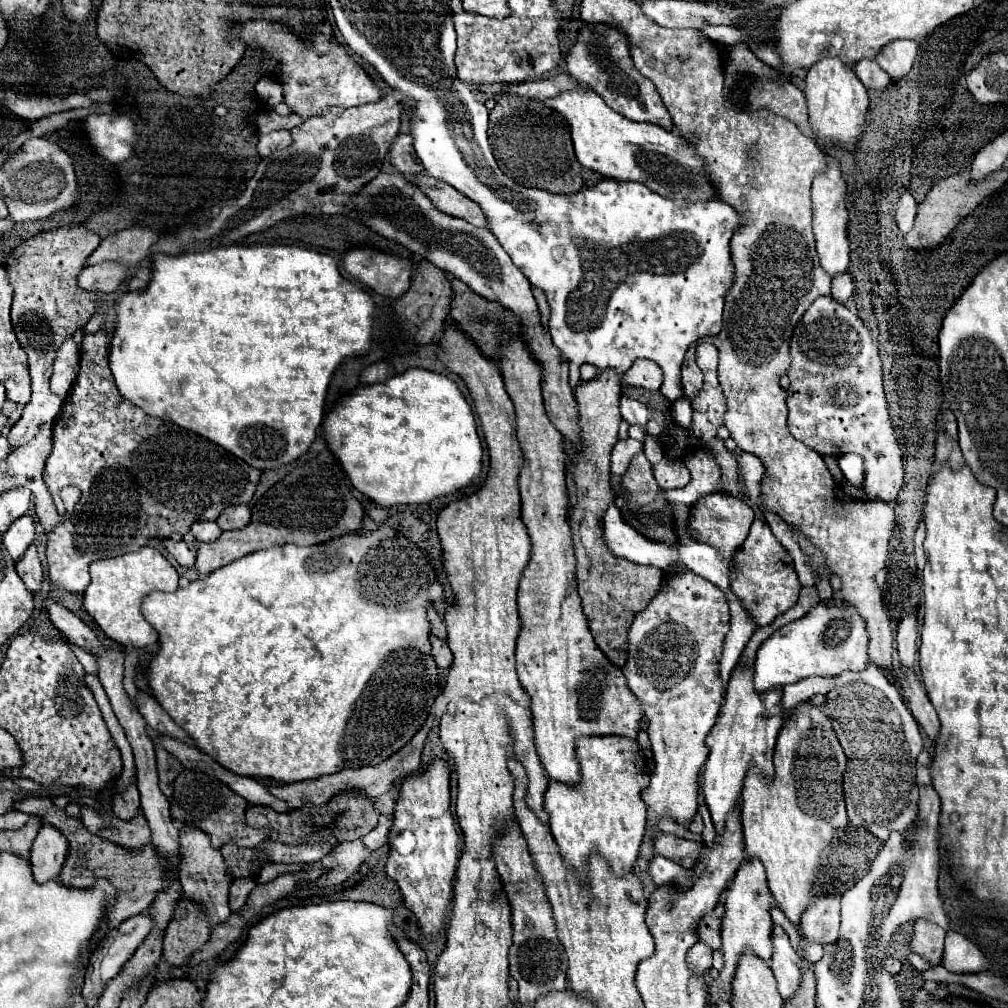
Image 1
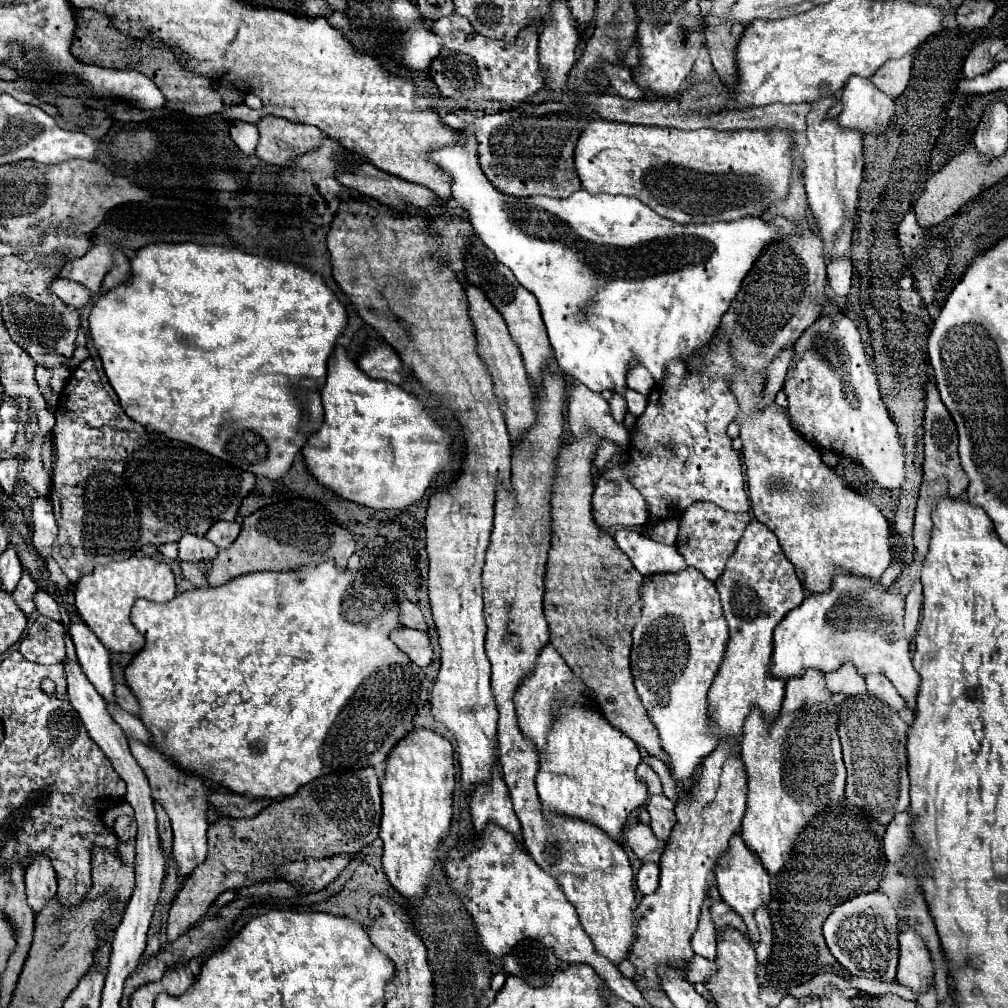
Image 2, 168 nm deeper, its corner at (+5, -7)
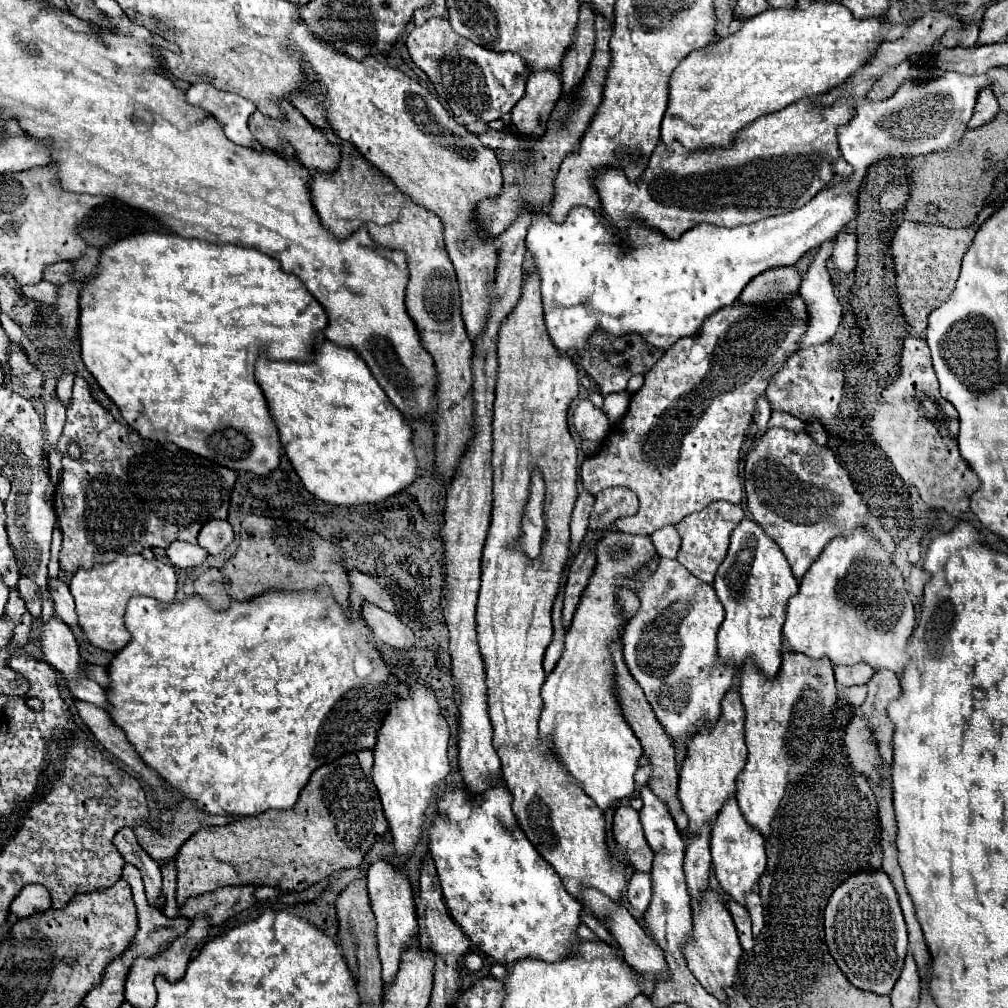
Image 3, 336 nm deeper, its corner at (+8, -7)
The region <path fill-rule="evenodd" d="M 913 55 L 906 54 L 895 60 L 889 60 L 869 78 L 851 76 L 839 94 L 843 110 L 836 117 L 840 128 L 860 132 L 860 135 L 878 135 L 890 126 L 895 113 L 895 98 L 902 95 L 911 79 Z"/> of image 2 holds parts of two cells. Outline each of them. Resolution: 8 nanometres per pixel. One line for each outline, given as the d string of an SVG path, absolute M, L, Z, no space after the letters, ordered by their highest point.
M913 55L889 60L869 79L880 91L895 99L906 90L913 70Z
M861 76L849 78L839 94L839 100L843 105L842 112L836 117L840 128L860 132L863 136L885 132L891 124L896 108L895 99L876 88L869 78L861 78Z

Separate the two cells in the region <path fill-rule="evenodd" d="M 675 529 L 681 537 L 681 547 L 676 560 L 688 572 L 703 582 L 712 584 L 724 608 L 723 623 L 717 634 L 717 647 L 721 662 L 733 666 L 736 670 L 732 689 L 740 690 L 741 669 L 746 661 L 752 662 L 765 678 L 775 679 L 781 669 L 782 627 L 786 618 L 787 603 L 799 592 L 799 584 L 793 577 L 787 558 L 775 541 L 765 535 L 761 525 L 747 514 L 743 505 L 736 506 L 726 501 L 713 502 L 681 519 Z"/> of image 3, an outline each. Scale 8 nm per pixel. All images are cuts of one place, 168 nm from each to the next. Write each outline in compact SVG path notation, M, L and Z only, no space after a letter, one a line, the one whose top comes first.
M718 501L708 504L706 508L681 519L679 524L675 525L675 529L677 529L677 533L681 537L681 547L676 560L688 572L691 572L703 582L712 584L717 569L727 557L731 533L747 515L747 510L743 505L736 506L726 501Z
M747 515L731 533L727 557L717 569L712 586L725 612L717 634L717 647L721 662L733 666L736 670L732 689L740 690L741 669L744 668L746 661L752 662L765 678L775 679L781 669L782 627L786 618L787 603L799 592L799 584L793 577L789 562L779 546L765 535L761 525L751 516Z

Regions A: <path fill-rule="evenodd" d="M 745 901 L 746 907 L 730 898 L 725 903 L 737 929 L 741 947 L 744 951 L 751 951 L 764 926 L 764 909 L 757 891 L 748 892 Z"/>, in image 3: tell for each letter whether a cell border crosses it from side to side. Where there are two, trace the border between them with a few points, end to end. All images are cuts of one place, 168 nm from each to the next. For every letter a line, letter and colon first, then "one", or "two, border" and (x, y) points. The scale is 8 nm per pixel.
A: two, border (746, 907), (745, 909), (751, 920), (751, 934), (755, 939)

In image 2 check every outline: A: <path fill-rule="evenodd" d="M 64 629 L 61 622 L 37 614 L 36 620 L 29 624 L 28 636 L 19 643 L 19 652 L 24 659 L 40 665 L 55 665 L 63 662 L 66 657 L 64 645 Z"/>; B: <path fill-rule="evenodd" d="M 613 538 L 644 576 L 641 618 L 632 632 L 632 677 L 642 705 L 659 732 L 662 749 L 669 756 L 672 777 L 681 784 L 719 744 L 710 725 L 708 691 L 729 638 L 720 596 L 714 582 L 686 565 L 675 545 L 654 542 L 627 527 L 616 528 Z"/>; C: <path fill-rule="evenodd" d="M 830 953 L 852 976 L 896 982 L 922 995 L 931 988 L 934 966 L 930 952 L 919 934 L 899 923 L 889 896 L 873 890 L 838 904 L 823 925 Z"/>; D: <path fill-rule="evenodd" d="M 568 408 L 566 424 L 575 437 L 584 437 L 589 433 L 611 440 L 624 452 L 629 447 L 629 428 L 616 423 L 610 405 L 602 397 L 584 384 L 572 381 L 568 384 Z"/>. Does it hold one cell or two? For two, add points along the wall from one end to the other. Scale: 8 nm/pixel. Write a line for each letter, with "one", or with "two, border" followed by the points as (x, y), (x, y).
A: one
B: two, border (687, 567), (679, 571), (652, 573), (644, 577)
C: two, border (903, 927), (898, 935), (898, 963), (895, 981)
D: one

